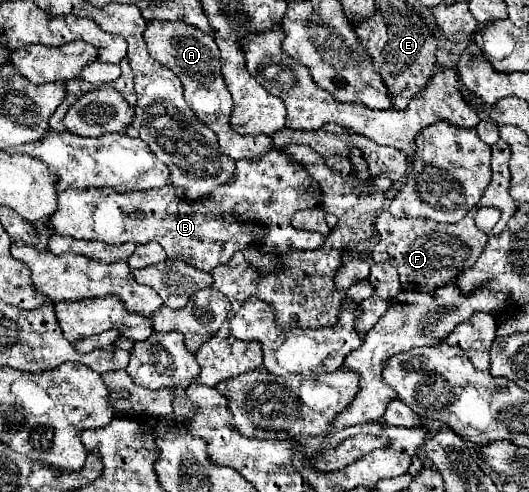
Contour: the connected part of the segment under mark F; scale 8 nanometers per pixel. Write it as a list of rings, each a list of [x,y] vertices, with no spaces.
[[[383,210],[375,222],[379,242],[373,248],[373,262],[387,262],[395,266],[403,290],[431,292],[441,284],[455,280],[461,272],[469,270],[481,256],[489,236],[475,226],[475,210],[469,210],[457,224],[437,224],[435,220],[421,218],[395,218]]]

